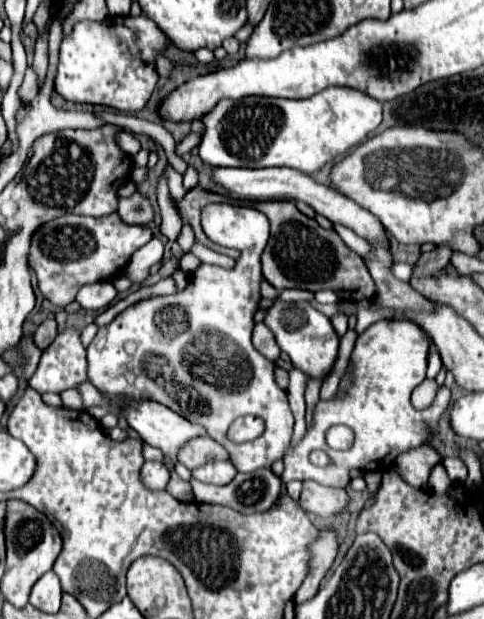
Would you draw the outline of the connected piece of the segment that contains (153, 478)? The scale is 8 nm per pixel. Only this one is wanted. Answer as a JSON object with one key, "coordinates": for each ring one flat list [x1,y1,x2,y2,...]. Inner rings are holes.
{"coordinates":[[145,462,141,470,141,482,149,490,165,490,169,482,169,470,159,462]]}

